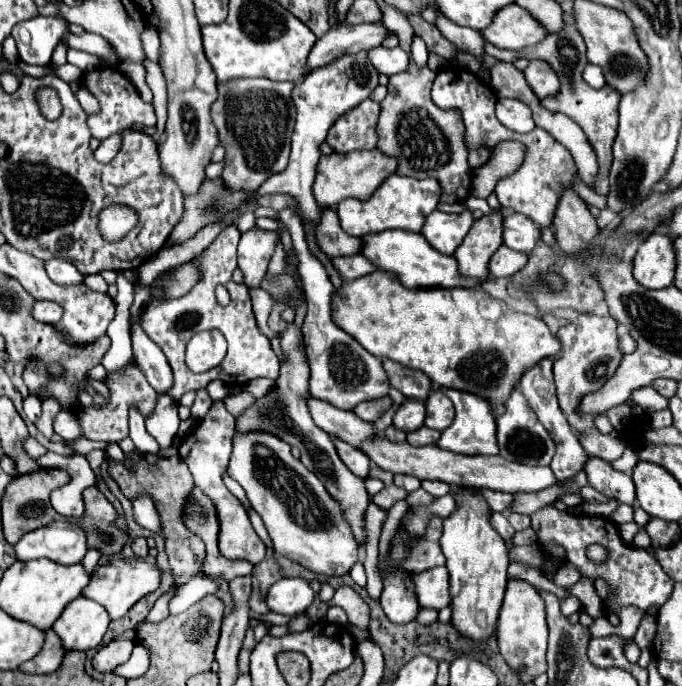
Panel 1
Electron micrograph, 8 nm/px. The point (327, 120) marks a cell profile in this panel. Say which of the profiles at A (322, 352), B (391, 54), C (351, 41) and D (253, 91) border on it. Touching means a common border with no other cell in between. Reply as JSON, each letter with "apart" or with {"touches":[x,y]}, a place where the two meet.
{"A":{"touches":[312,253]},"B":{"touches":[371,63]},"C":{"touches":[338,58]},"D":{"touches":[290,141]}}

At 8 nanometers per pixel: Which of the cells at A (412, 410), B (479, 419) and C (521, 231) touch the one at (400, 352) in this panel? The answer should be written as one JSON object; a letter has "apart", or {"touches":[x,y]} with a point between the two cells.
{"A":"apart","B":{"touches":[473,394]},"C":"apart"}

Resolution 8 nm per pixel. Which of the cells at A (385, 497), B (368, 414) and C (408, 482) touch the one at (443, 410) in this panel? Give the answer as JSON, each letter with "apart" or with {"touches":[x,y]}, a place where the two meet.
{"A":"apart","B":"apart","C":"apart"}

